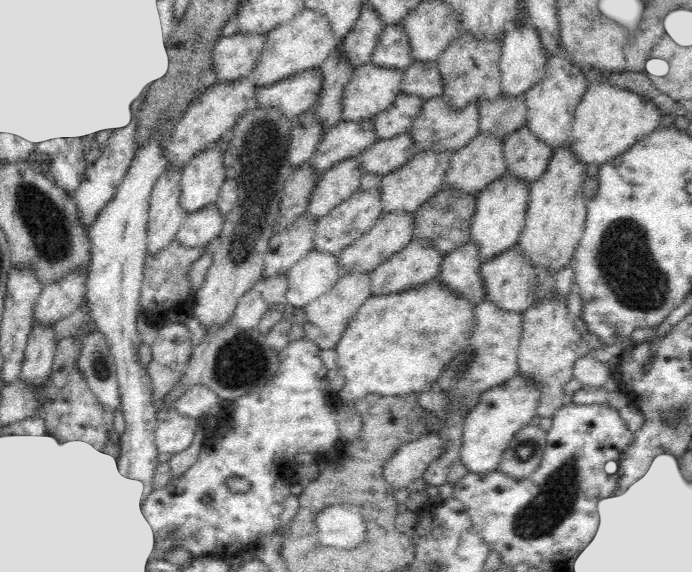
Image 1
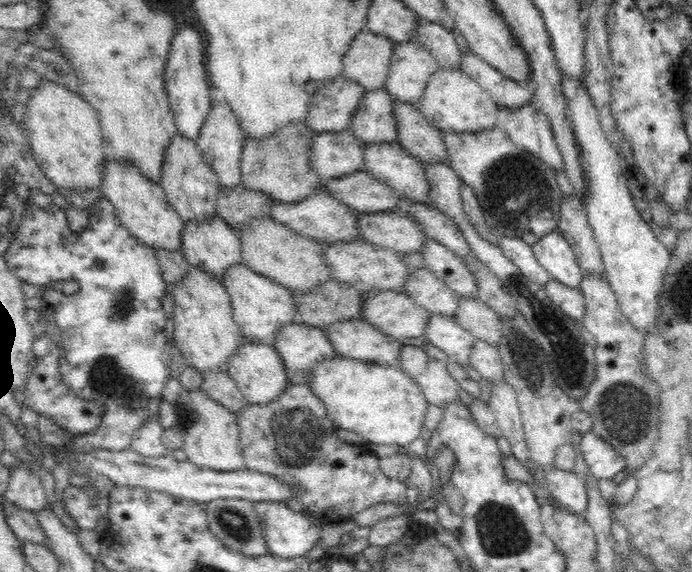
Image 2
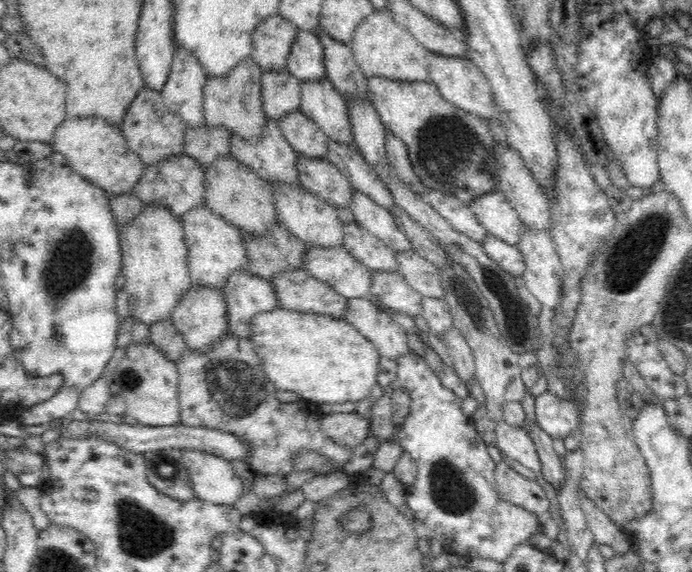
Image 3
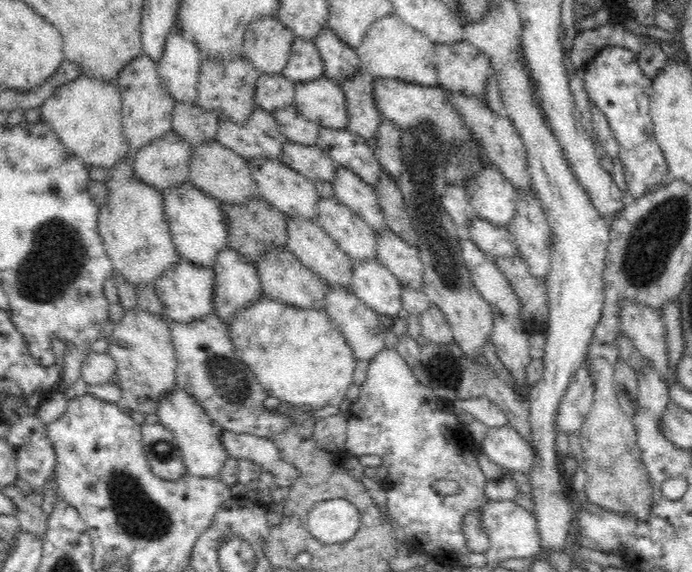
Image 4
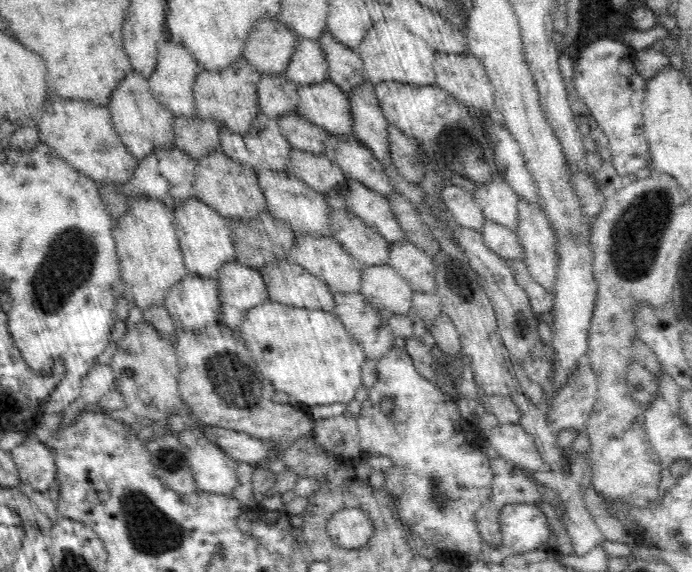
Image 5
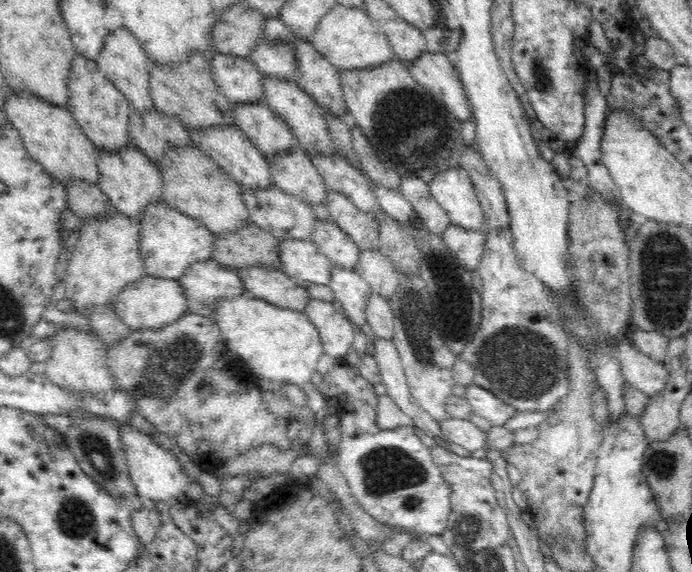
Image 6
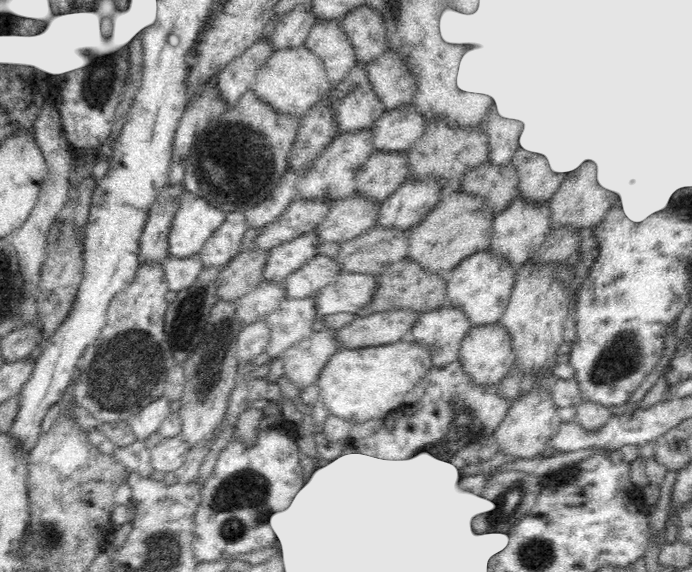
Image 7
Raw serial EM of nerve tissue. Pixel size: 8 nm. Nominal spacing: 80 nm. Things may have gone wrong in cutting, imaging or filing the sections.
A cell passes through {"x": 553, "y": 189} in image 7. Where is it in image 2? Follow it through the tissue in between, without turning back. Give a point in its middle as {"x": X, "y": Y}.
{"x": 193, "y": 191}

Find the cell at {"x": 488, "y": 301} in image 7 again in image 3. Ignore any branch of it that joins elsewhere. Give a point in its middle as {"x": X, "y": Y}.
{"x": 216, "y": 249}

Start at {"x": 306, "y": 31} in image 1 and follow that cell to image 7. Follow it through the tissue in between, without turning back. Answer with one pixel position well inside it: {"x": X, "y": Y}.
{"x": 289, "y": 83}

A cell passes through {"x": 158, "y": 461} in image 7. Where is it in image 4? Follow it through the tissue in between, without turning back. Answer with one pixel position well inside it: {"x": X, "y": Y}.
{"x": 505, "y": 447}

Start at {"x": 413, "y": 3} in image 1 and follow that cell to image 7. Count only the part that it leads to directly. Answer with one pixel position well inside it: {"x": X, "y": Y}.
{"x": 364, "y": 28}

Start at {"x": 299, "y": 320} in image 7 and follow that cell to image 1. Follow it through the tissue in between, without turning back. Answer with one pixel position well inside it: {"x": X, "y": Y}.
{"x": 315, "y": 275}

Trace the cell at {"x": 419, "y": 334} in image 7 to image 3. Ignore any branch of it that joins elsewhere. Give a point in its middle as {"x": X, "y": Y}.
{"x": 246, "y": 295}

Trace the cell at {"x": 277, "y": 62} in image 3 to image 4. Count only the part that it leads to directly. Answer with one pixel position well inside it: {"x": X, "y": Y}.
{"x": 267, "y": 44}

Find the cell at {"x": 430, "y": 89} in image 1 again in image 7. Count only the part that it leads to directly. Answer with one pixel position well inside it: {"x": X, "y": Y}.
{"x": 397, "y": 129}

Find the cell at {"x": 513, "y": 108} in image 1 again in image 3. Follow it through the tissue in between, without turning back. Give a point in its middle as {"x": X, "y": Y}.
{"x": 206, "y": 145}

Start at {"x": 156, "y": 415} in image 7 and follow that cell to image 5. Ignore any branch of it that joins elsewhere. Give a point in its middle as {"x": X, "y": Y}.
{"x": 570, "y": 409}

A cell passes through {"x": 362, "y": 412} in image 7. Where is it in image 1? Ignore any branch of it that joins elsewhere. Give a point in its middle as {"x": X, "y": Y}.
{"x": 395, "y": 345}

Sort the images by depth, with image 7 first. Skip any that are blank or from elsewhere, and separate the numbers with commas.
7, 6, 2, 3, 5, 4, 1

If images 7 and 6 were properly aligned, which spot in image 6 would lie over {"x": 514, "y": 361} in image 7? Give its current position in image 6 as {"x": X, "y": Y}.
{"x": 115, "y": 317}

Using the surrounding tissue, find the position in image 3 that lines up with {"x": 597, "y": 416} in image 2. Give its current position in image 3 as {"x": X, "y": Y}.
{"x": 540, "y": 377}

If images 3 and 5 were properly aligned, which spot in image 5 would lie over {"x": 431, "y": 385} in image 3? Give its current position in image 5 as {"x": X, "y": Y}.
{"x": 418, "y": 392}

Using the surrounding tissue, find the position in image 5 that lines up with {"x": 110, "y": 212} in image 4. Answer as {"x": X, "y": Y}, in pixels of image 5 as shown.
{"x": 120, "y": 215}

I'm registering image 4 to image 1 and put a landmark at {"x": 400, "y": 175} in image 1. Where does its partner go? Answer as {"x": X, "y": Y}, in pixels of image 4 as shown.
{"x": 290, "y": 172}

